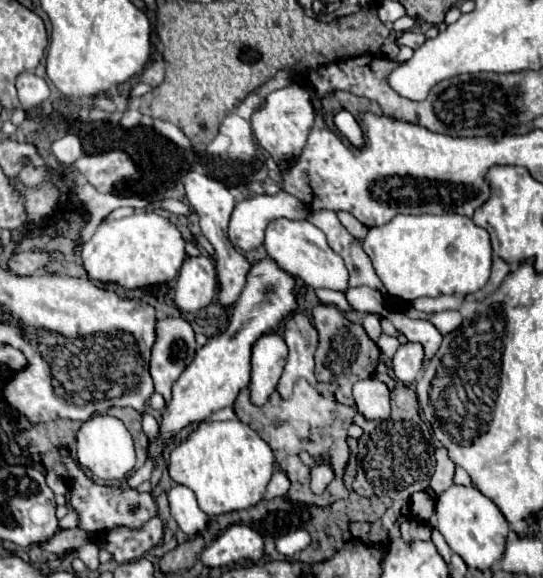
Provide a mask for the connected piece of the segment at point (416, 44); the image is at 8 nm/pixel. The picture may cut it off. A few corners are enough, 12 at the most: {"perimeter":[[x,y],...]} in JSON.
{"perimeter":[[415,31],[402,33],[397,46],[419,48],[426,41],[424,34]]}

